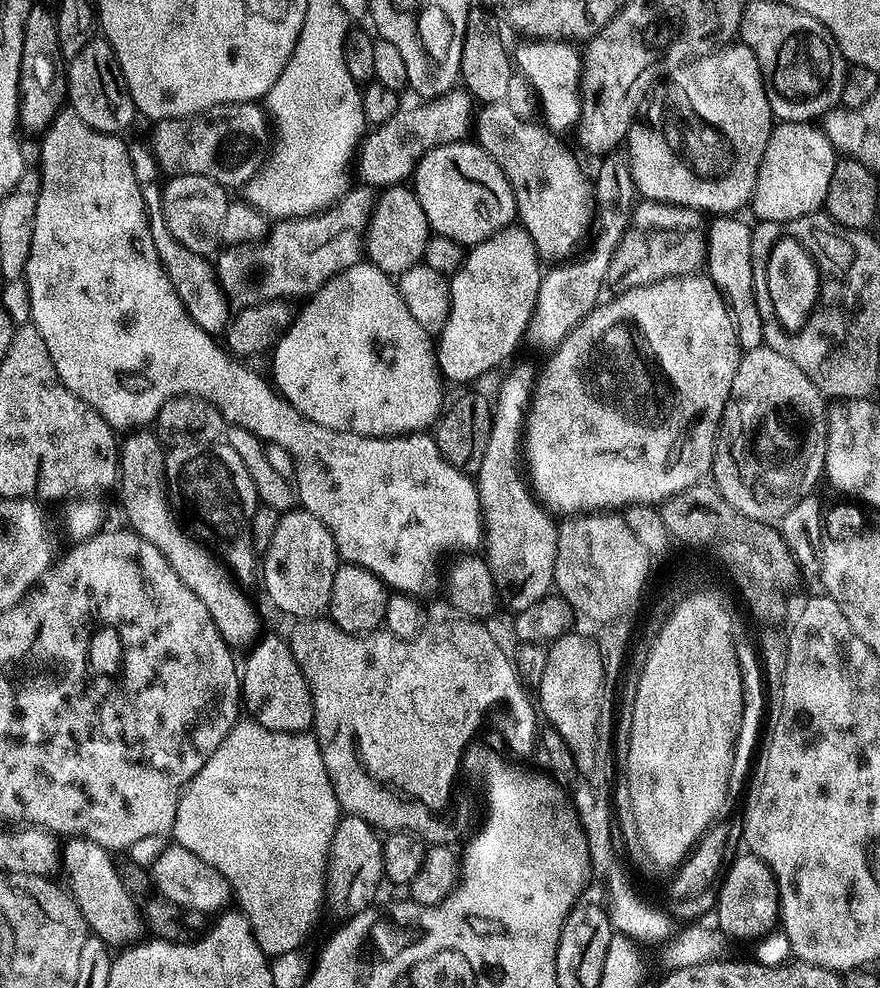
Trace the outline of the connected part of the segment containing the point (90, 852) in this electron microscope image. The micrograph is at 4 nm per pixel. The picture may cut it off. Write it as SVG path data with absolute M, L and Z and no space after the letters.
M74 838L62 850L62 870L68 874L66 884L78 910L84 915L91 935L102 938L113 949L123 950L145 939L146 916L136 905L134 897L120 878L112 862L109 849L98 846L92 840Z

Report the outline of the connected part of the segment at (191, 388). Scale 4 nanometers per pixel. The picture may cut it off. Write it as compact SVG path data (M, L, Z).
M61 110L57 116L52 120L52 125L49 128L45 128L42 133L42 139L44 141L40 144L40 168L38 167L38 187L40 189L40 193L38 194L38 206L36 207L36 213L34 214L34 218L32 219L32 229L34 230L34 238L30 242L30 258L26 262L26 270L23 274L23 279L28 283L28 289L30 290L30 306L32 307L32 318L31 324L38 330L38 334L42 334L42 342L46 342L46 350L50 350L50 358L54 362L54 366L56 367L56 373L59 374L60 380L62 383L67 386L70 391L74 393L74 395L81 400L83 404L87 404L88 407L93 408L96 413L102 417L106 421L108 425L113 428L113 430L121 430L120 428L128 428L124 430L140 430L145 426L151 425L153 421L155 421L156 415L158 414L158 410L162 410L162 406L167 402L170 398L174 398L175 396L182 396L185 394L206 394L206 399L214 405L216 409L220 411L222 414L222 418L234 428L241 428L242 430L250 430L255 434L259 440L265 441L269 444L277 444L278 446L282 446L285 450L287 450L290 455L292 455L292 461L295 463L295 470L293 472L294 477L294 486L297 490L297 499L301 504L301 507L318 518L320 522L328 530L331 531L331 536L335 540L337 555L345 562L357 567L362 567L366 569L370 569L372 573L376 576L379 576L384 583L399 592L407 592L409 594L418 594L419 591L423 588L424 582L426 580L426 576L434 562L434 556L442 553L444 550L450 548L464 548L460 550L466 550L468 546L476 547L481 543L483 537L483 523L482 523L482 513L480 510L480 499L478 498L475 481L465 472L462 472L458 468L450 467L442 457L440 457L440 451L437 448L437 444L435 439L426 432L423 433L405 433L402 436L392 436L392 437L371 437L371 436L362 436L356 435L353 432L348 431L338 431L330 430L326 426L318 426L318 422L310 422L310 418L306 418L301 414L301 412L294 407L293 404L289 402L289 400L285 400L283 396L280 395L279 392L276 391L275 387L267 379L264 380L259 376L256 372L251 372L250 369L247 368L247 363L241 362L235 355L229 354L223 347L222 349L216 345L217 337L213 335L213 333L207 332L206 330L202 330L202 326L198 326L198 322L194 322L190 318L190 314L186 310L186 306L182 302L182 298L178 298L178 294L174 290L174 286L170 282L170 278L166 274L166 270L162 266L162 262L158 258L158 250L154 246L154 238L152 237L152 231L150 230L150 226L148 225L148 208L144 204L144 189L140 187L140 183L138 182L138 178L134 174L134 166L132 165L132 159L130 158L130 154L128 153L129 145L127 143L123 144L120 141L121 137L119 135L113 134L111 132L99 132L98 130L94 130L90 126L86 126L86 122L82 122L82 118L78 118L78 114L71 110Z

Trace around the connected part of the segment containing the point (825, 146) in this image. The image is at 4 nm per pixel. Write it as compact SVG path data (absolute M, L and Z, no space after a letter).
M786 120L777 123L766 142L752 191L750 209L756 215L755 219L783 224L786 220L817 215L824 208L826 190L830 190L830 178L834 178L837 159L838 153L829 142L823 127L812 122Z

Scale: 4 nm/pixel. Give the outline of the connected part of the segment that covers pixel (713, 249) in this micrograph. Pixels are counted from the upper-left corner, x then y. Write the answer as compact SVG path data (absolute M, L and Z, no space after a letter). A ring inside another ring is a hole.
M724 214L707 227L706 272L716 283L716 288L724 295L728 311L736 327L736 337L744 352L749 352L764 344L762 314L758 314L758 302L754 294L754 266L750 258L750 238L752 229L746 223L736 220L735 215Z

